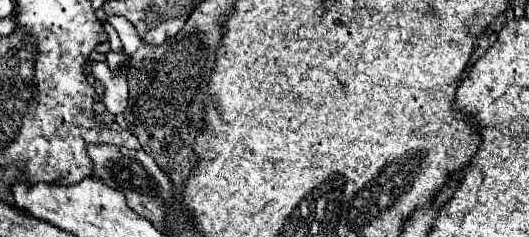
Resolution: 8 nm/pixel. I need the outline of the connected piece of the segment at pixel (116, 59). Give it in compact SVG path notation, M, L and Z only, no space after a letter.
M108 50L108 54L106 54L106 64L108 64L108 66L112 68L112 72L116 74L118 68L126 68L126 52L124 52L124 50L118 50L118 52Z

